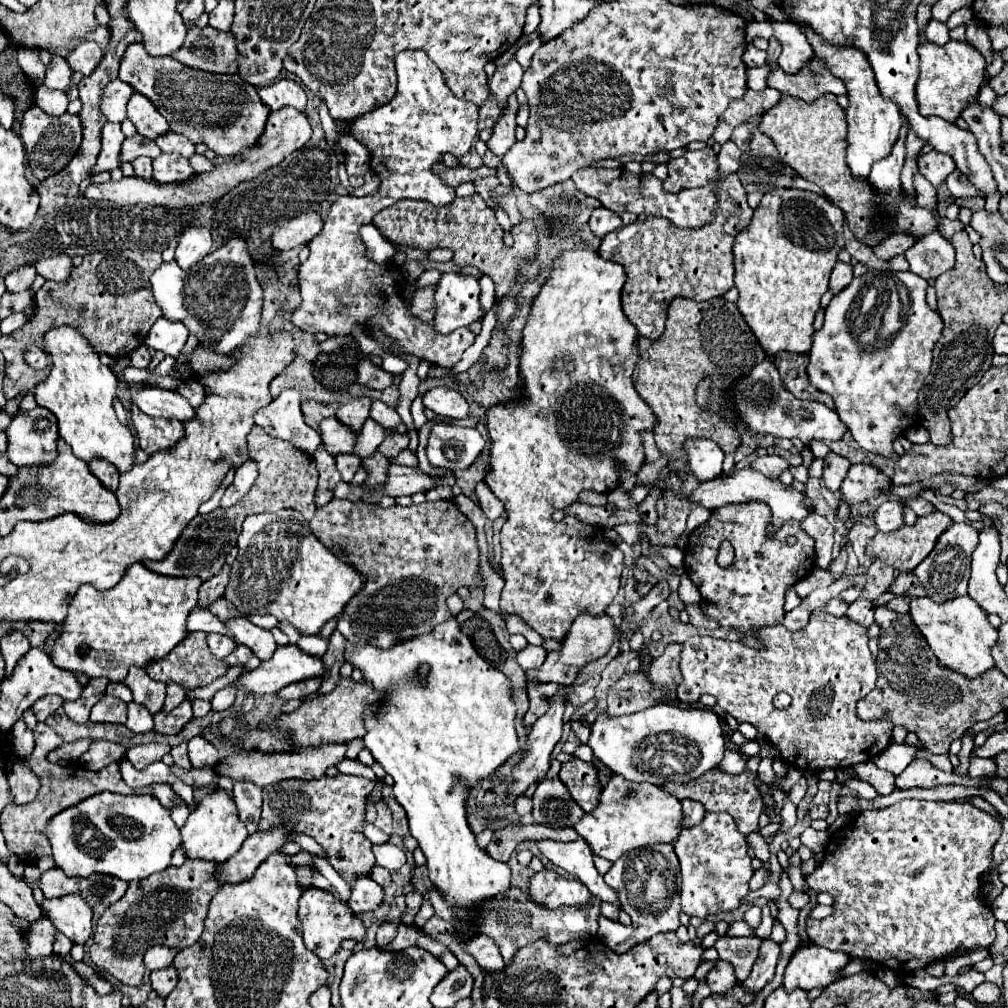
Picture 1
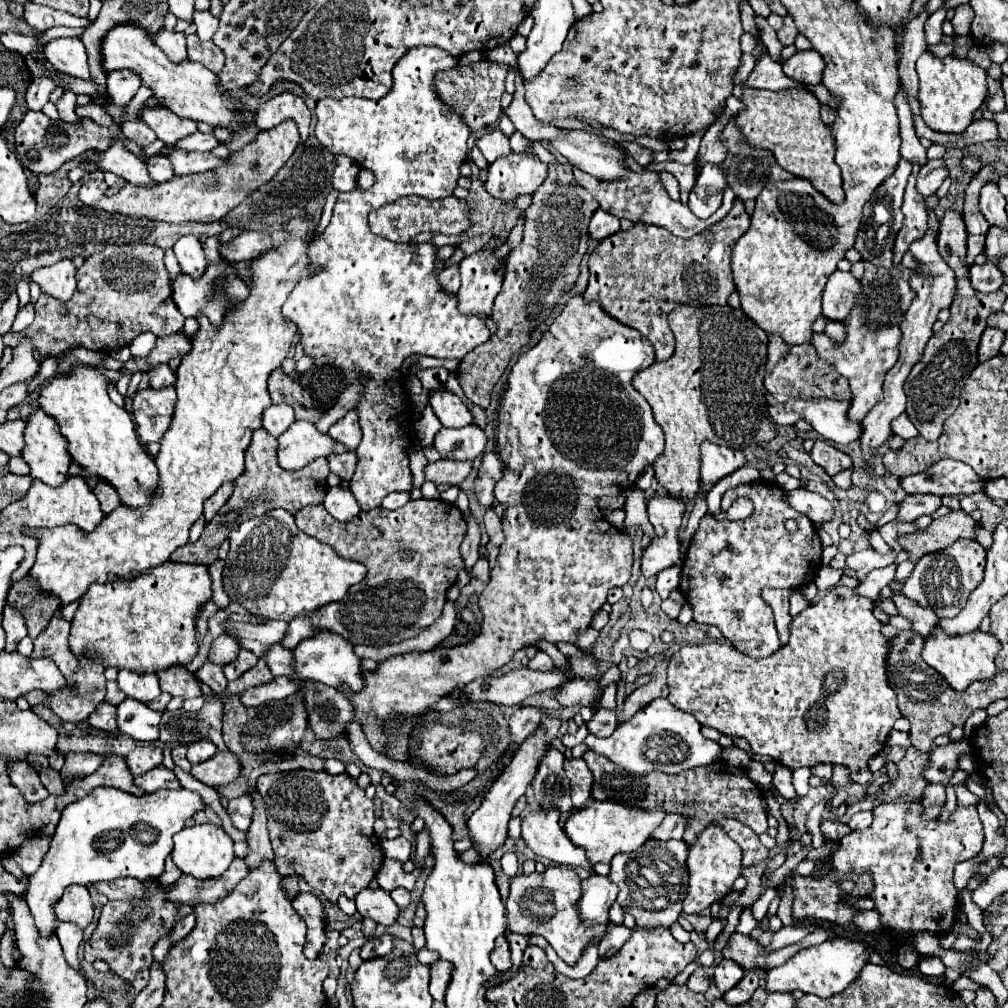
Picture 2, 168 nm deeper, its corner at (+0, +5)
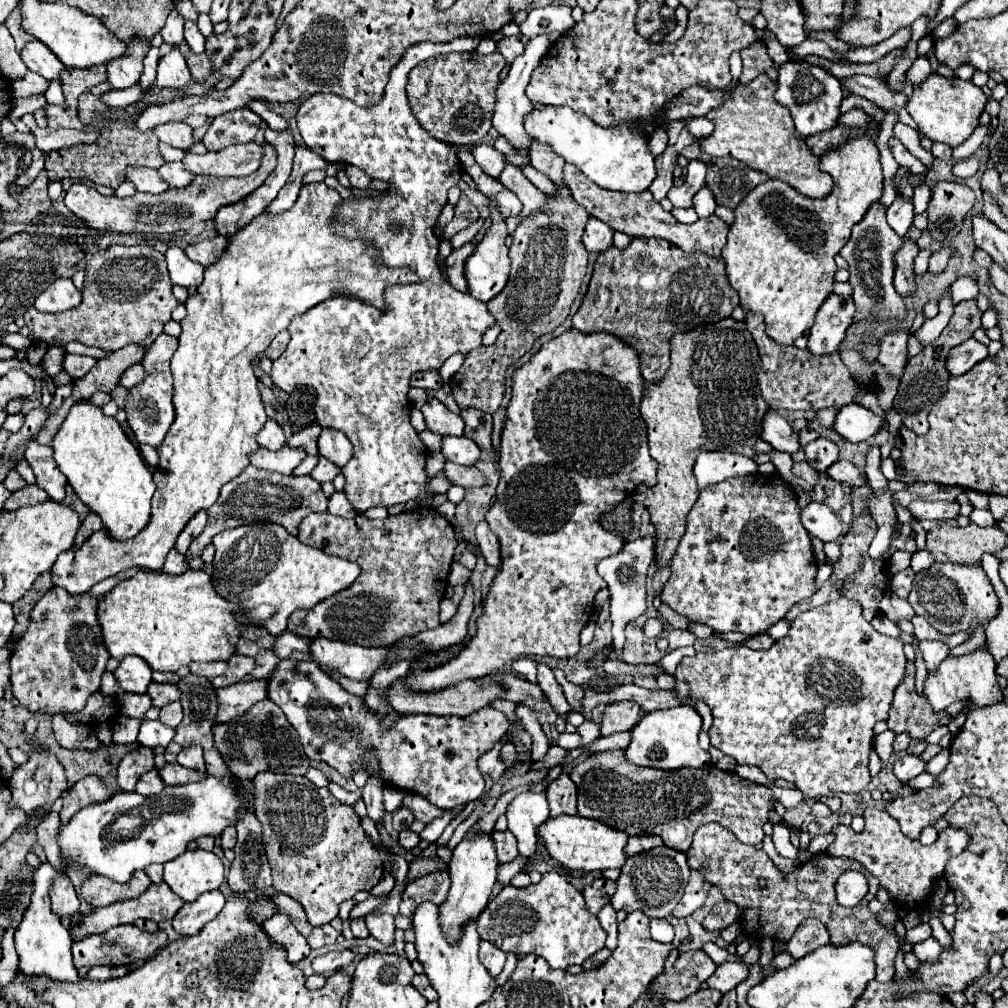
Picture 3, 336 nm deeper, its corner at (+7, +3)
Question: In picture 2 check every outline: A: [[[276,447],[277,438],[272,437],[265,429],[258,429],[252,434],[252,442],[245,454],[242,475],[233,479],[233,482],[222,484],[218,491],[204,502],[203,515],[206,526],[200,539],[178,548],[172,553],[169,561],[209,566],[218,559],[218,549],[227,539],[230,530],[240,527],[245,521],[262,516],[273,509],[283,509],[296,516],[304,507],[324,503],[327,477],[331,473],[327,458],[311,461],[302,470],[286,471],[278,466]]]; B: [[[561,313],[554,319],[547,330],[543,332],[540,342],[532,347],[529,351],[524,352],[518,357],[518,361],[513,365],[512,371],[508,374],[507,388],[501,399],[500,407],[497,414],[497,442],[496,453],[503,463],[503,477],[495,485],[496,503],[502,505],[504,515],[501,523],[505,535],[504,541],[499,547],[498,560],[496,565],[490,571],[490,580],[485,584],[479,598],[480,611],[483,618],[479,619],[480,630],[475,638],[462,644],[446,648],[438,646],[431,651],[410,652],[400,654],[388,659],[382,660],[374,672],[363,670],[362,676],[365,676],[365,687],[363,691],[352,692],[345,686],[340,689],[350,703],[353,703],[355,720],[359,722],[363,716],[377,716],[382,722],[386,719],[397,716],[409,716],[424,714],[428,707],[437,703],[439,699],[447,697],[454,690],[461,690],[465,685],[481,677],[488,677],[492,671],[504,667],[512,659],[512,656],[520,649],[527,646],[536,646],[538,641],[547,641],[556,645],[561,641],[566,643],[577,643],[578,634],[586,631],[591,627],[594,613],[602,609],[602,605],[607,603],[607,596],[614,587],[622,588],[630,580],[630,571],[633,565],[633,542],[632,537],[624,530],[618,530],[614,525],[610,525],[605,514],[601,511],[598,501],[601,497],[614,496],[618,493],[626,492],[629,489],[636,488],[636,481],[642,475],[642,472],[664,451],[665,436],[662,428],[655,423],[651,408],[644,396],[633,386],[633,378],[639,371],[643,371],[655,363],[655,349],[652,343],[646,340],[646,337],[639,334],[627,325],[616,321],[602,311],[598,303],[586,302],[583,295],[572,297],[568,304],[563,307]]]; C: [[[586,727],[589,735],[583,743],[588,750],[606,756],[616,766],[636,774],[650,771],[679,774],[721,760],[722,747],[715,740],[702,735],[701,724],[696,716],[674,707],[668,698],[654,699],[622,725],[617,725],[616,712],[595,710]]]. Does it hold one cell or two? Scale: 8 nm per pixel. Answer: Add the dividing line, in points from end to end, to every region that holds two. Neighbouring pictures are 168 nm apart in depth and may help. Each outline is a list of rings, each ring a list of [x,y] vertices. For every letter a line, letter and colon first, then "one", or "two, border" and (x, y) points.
A: two, border (233, 482), (231, 494), (206, 524)
B: one
C: two, border (617, 725), (608, 736), (599, 737), (589, 734)

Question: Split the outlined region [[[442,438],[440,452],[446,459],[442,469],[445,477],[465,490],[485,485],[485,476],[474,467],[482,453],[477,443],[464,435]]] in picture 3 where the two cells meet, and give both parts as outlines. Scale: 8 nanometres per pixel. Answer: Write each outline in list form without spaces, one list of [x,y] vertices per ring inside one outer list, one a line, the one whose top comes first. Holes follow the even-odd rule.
[[[443,436],[440,452],[446,460],[457,463],[458,465],[474,465],[481,456],[481,448],[475,441],[468,437]]]
[[[445,460],[445,464],[442,469],[445,477],[456,486],[464,487],[465,490],[481,487],[485,485],[486,478],[474,465],[458,465],[452,461]]]

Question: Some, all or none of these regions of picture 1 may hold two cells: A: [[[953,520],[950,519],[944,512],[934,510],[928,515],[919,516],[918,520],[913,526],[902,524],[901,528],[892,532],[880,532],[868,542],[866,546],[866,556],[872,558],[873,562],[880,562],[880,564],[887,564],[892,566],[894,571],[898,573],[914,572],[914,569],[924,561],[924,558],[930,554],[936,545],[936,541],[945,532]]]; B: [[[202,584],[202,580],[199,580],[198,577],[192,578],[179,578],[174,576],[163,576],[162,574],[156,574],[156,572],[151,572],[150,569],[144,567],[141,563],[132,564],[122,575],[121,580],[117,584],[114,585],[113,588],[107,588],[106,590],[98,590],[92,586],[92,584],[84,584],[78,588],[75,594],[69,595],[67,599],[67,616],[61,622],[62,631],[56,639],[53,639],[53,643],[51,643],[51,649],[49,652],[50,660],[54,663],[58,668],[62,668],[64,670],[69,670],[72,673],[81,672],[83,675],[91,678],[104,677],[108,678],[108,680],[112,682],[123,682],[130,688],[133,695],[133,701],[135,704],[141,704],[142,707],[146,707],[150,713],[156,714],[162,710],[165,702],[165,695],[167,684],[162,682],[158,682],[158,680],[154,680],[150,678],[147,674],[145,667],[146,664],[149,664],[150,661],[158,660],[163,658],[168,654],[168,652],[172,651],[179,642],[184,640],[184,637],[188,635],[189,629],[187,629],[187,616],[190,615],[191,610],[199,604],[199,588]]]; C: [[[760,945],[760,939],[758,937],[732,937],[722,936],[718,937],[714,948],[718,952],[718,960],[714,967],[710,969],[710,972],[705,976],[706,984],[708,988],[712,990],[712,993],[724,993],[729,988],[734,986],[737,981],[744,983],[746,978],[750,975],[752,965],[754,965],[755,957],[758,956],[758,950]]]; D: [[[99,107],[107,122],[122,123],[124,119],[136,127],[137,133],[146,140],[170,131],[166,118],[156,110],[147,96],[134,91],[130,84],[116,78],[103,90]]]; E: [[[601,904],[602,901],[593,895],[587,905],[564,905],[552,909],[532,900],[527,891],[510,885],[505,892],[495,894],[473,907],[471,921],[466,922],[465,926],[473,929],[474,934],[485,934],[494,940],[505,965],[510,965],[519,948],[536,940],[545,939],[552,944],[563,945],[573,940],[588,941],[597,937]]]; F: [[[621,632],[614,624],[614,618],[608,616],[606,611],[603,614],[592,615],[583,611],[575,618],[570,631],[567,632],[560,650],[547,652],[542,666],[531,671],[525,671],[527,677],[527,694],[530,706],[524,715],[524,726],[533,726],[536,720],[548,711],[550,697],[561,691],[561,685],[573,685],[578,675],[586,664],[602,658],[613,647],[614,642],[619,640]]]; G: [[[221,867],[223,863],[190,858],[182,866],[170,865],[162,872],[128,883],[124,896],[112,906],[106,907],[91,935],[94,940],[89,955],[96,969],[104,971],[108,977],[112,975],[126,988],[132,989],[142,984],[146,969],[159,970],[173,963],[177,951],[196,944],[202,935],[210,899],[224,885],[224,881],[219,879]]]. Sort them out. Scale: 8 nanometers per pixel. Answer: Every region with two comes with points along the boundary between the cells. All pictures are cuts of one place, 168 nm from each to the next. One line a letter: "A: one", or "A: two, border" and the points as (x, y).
A: one
B: two, border (144, 668), (133, 665), (126, 673), (124, 680)
C: two, border (719, 959), (725, 960), (733, 968), (737, 980)
D: two, border (134, 91), (126, 101), (127, 118)
E: one
F: two, border (527, 681), (549, 681), (560, 685)
G: two, border (176, 951), (166, 945), (152, 945), (142, 957), (145, 969)

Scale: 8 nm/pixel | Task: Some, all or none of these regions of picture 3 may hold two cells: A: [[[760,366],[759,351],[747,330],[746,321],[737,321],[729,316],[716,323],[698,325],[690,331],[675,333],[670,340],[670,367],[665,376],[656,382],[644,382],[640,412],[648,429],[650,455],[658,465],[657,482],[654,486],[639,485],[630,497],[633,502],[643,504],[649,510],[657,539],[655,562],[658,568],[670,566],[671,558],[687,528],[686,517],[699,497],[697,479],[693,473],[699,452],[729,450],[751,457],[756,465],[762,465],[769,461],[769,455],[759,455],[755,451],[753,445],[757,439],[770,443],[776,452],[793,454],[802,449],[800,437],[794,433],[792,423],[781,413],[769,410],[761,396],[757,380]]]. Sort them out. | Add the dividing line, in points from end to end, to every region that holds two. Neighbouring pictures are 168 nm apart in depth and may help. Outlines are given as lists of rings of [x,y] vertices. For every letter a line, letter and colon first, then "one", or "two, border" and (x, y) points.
A: two, border (768, 409), (762, 420), (759, 432), (760, 438)

